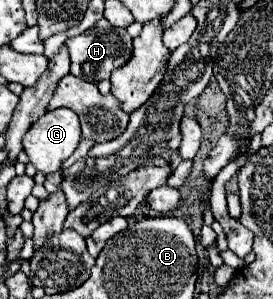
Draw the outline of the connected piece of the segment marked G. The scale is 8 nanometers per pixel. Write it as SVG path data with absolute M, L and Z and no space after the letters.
M68 108L48 110L44 116L40 116L36 120L36 124L32 124L32 128L22 138L22 146L24 146L24 152L28 154L30 162L34 164L36 170L40 170L44 174L60 170L62 160L66 160L76 150L78 142L80 142L80 122L78 122L78 116L74 112L70 112Z

